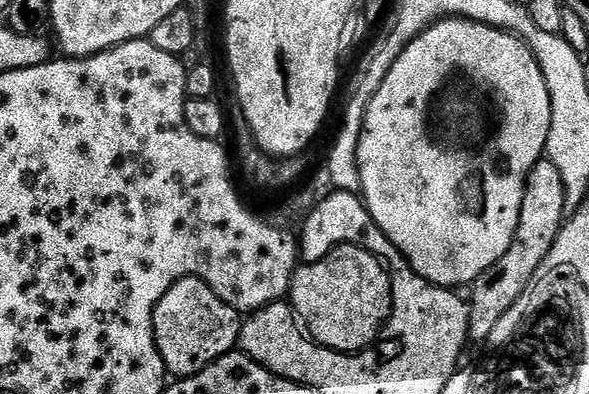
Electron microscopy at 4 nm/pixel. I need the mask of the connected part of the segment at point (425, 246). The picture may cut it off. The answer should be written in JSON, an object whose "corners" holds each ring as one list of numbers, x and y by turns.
{"corners":[[462,18,438,20,436,24,426,28,413,42,409,42,401,58,397,58,389,74,385,74,385,82,381,82,381,90,373,94,367,107,357,146,361,196,366,203,367,211,375,219,376,226,387,235,387,240,393,242,400,256,410,264,411,269,421,274,421,278,441,288,454,289,459,286,455,284,474,285,476,278,485,270,489,270,489,266,496,264,515,240,527,179,535,163,544,159,550,125,549,86,545,86,545,74,541,74,541,66,537,66,537,58,524,40,511,32,502,32,500,28,476,20]]}

